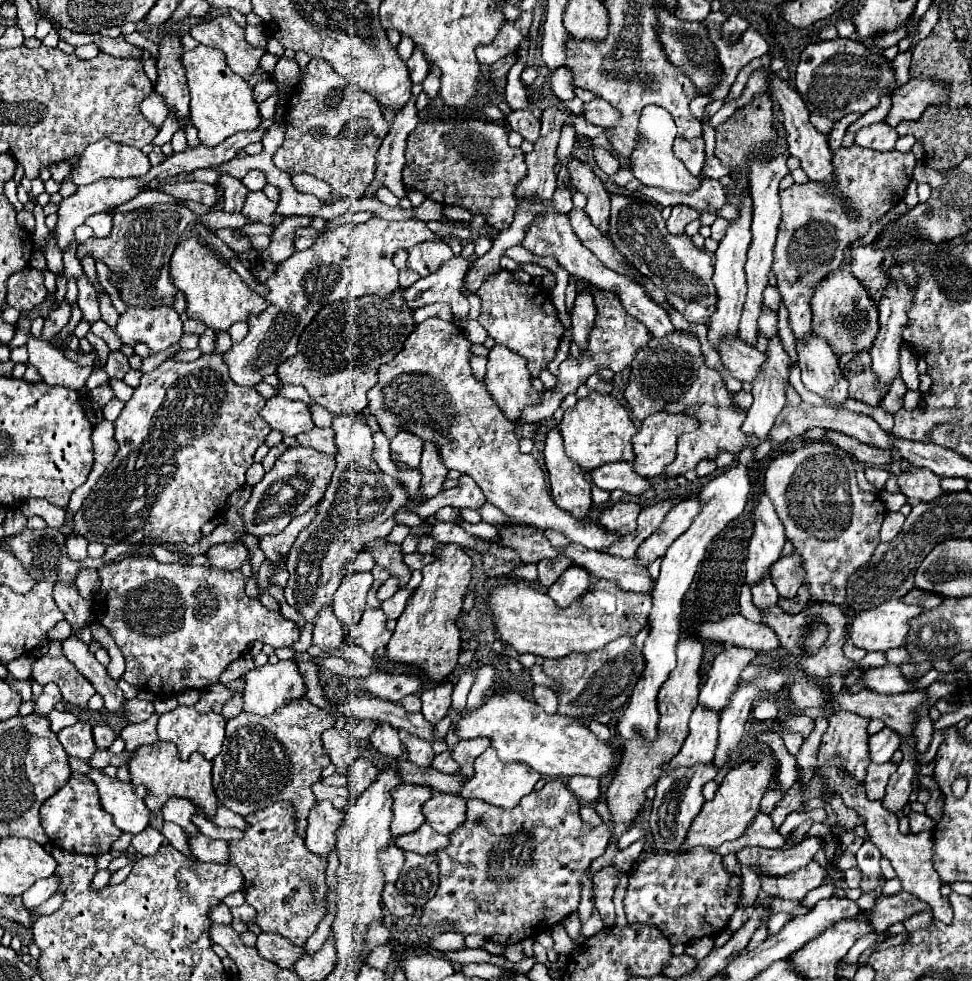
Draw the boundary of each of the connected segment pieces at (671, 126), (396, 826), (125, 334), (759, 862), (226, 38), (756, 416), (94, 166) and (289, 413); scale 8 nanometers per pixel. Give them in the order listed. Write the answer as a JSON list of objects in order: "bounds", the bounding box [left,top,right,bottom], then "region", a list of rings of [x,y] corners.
[{"bounds":[629,106,701,192],"region":[[[645,106],[639,118],[639,138],[637,146],[629,156],[629,168],[633,170],[635,178],[645,186],[659,186],[669,192],[693,192],[697,186],[701,186],[697,176],[691,176],[689,170],[685,170],[683,162],[673,154],[673,140],[675,140],[677,128],[671,118],[671,114],[665,108],[659,106]]]},{"bounds":[391,784,433,836],"region":[[[399,784],[397,788],[393,788],[391,796],[393,796],[393,820],[391,820],[393,836],[415,832],[425,822],[421,808],[425,800],[433,796],[433,790],[429,786]]]},{"bounds":[115,306,183,352],"region":[[[129,306],[127,312],[119,318],[115,332],[127,346],[139,342],[147,344],[151,352],[163,352],[171,344],[179,342],[183,334],[183,322],[173,308],[135,308]]]},{"bounds":[737,838,821,908],"region":[[[805,838],[793,848],[787,850],[767,850],[767,848],[741,848],[737,852],[737,860],[743,872],[743,898],[739,902],[739,908],[753,906],[759,890],[761,890],[761,878],[759,872],[771,874],[771,876],[783,876],[787,872],[799,870],[801,866],[807,866],[813,860],[813,854],[821,848],[821,838]]]},{"bounds":[191,14,271,88],"region":[[[221,14],[211,22],[199,22],[191,28],[191,36],[209,48],[219,48],[227,54],[229,68],[241,76],[251,88],[267,78],[271,78],[261,66],[259,60],[265,54],[263,48],[255,48],[245,40],[245,30],[233,22],[231,16]]]},{"bounds":[743,336,791,438],"region":[[[779,336],[769,338],[769,346],[765,352],[767,360],[763,364],[763,370],[753,378],[751,382],[751,394],[753,394],[753,404],[749,408],[749,416],[743,422],[743,432],[745,434],[753,434],[757,438],[765,438],[775,422],[775,416],[781,412],[781,408],[785,406],[785,392],[787,392],[787,384],[789,384],[789,370],[791,370],[791,358],[789,354],[783,350],[783,342]]]},{"bounds":[67,138,149,186],"region":[[[109,138],[93,142],[79,158],[77,166],[71,166],[67,176],[75,186],[91,184],[101,178],[139,178],[149,172],[149,160],[139,148],[117,144]]]},{"bounds":[261,396,315,436],"region":[[[283,396],[267,400],[265,408],[261,410],[261,418],[283,436],[299,436],[315,426],[309,406],[305,402],[293,402]]]}]

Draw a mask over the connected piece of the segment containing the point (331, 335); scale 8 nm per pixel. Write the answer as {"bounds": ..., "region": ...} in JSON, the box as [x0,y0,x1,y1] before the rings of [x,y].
{"bounds":[277,290,415,414],"region":[[[403,290],[393,294],[367,294],[327,304],[299,338],[299,354],[277,368],[285,384],[301,384],[309,396],[333,414],[359,414],[367,406],[367,390],[375,386],[383,362],[391,362],[415,330],[413,310],[407,306]]]}

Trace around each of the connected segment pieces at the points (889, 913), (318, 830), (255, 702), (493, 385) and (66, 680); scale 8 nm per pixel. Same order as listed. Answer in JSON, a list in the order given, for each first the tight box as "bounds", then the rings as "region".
[{"bounds":[863,892,929,934],"region":[[[899,892],[899,894],[889,896],[889,898],[885,898],[885,896],[877,898],[875,906],[869,910],[863,910],[863,912],[865,912],[869,924],[873,926],[875,934],[881,934],[891,924],[901,922],[907,916],[913,916],[913,914],[923,912],[923,910],[929,910],[929,906],[925,906],[925,902],[913,898],[913,894]]]},{"bounds":[305,802,343,858],"region":[[[317,802],[307,816],[307,834],[305,844],[311,852],[327,858],[337,844],[337,830],[343,822],[343,812],[337,810],[331,802]]]},{"bounds":[243,660,305,716],"region":[[[279,660],[277,664],[265,664],[261,668],[247,672],[247,676],[245,676],[243,712],[257,714],[257,716],[269,716],[277,708],[289,704],[295,698],[301,698],[303,694],[305,694],[305,682],[293,660]]]},{"bounds":[485,346,541,422],"region":[[[495,346],[491,352],[489,352],[489,358],[487,358],[487,374],[485,374],[485,386],[491,394],[491,398],[495,400],[495,404],[503,410],[503,414],[511,420],[511,422],[517,422],[517,418],[521,418],[521,412],[525,406],[535,406],[535,404],[541,404],[541,396],[539,392],[533,390],[531,386],[531,374],[527,370],[527,362],[523,356],[511,352],[511,350],[505,350],[501,346]]]},{"bounds":[31,642,95,706],"region":[[[51,642],[49,652],[33,662],[31,680],[41,686],[55,682],[61,690],[63,702],[69,702],[73,706],[87,706],[89,698],[95,694],[91,682],[87,682],[87,678],[81,676],[77,668],[65,658],[61,642]]]}]

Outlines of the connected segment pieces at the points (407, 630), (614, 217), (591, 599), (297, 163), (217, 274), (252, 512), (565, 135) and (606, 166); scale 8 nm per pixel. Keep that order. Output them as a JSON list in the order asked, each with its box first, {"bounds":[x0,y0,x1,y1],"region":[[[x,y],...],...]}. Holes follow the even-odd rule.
[{"bounds":[387,544,473,680],"region":[[[437,544],[431,554],[435,556],[435,560],[423,566],[423,582],[407,600],[403,614],[397,618],[397,628],[387,644],[387,658],[391,662],[415,664],[423,668],[431,680],[443,680],[457,666],[457,656],[461,650],[461,632],[457,628],[457,618],[461,614],[463,596],[471,580],[473,564],[465,550],[457,544]],[[441,588],[455,588],[455,598]]]},{"bounds":[609,196,717,322],"region":[[[611,196],[609,238],[643,276],[651,278],[651,282],[665,292],[667,302],[677,312],[681,312],[689,322],[709,322],[717,308],[717,290],[711,282],[711,258],[703,250],[695,248],[691,238],[669,234],[657,206],[645,204],[639,198]]]},{"bounds":[485,579,651,658],"region":[[[598,579],[596,585],[591,586],[590,591],[583,594],[581,598],[577,598],[565,610],[553,606],[553,600],[547,594],[535,590],[533,586],[525,586],[525,584],[497,586],[485,598],[485,604],[487,604],[487,612],[491,614],[491,620],[495,624],[497,638],[501,638],[509,646],[513,646],[519,654],[529,652],[529,654],[543,656],[543,658],[561,658],[561,656],[567,656],[571,652],[599,650],[601,646],[605,646],[607,642],[615,640],[619,636],[635,636],[639,630],[643,630],[647,626],[647,614],[651,610],[651,596],[625,592],[625,590],[617,588],[610,580]]]},{"bounds":[273,58,389,200],"region":[[[315,58],[307,64],[305,78],[293,88],[287,124],[283,146],[273,156],[275,166],[287,174],[305,172],[327,182],[336,200],[361,198],[373,180],[377,150],[389,132],[379,102],[333,72],[329,62]]]},{"bounds":[171,238,267,330],"region":[[[187,238],[177,244],[171,258],[171,280],[185,294],[187,316],[205,322],[213,330],[229,330],[231,324],[245,322],[249,314],[257,314],[267,306],[265,298],[255,294],[227,260],[219,258],[199,238]]]},{"bounds":[239,446,335,538],"region":[[[303,446],[289,448],[273,464],[273,468],[265,472],[263,480],[253,488],[249,502],[239,510],[247,534],[261,538],[267,534],[283,532],[293,518],[301,516],[323,498],[331,482],[333,470],[335,470],[333,458],[325,458],[325,454],[317,454],[317,450],[309,450]]]},{"bounds":[559,122,575,164],"region":[[[565,122],[563,124],[563,130],[561,130],[561,140],[559,140],[559,160],[565,164],[571,156],[571,150],[573,150],[573,144],[575,144],[575,136],[573,136],[573,122]]]},{"bounds":[577,136,619,174],"region":[[[577,136],[581,142],[585,142],[585,144],[589,144],[589,148],[593,150],[593,156],[595,156],[595,160],[597,160],[597,166],[605,172],[605,174],[615,174],[615,170],[619,168],[619,160],[613,156],[613,154],[609,154],[607,150],[603,150],[603,148],[597,148],[597,146],[593,146],[585,136]]]}]

